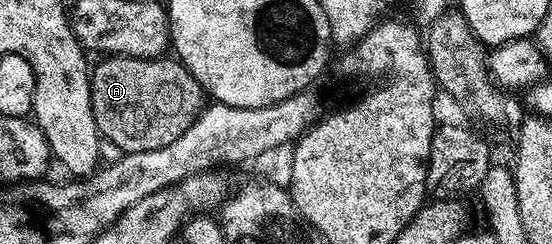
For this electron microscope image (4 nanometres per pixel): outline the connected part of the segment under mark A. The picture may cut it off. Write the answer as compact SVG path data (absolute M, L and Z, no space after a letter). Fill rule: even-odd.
M110 55L90 75L90 102L99 134L116 143L123 154L168 147L198 118L203 108L202 85L177 59L147 59Z

